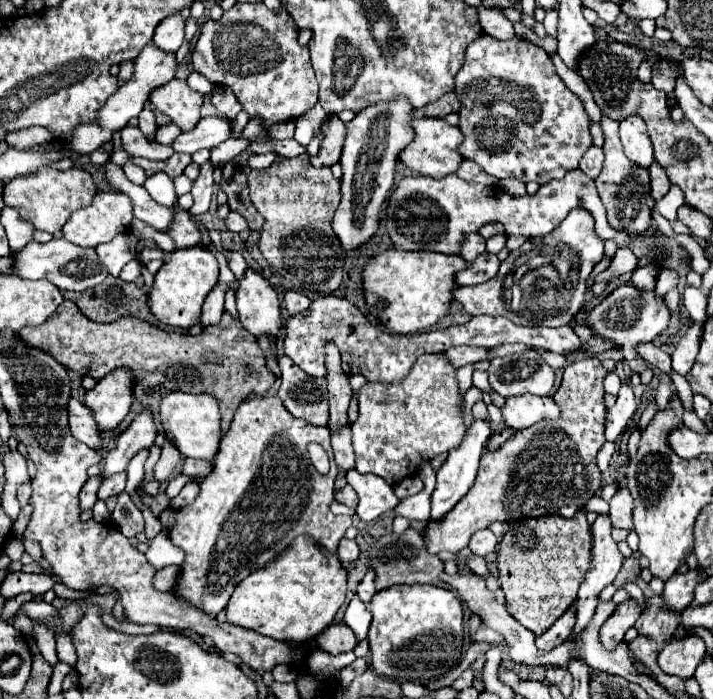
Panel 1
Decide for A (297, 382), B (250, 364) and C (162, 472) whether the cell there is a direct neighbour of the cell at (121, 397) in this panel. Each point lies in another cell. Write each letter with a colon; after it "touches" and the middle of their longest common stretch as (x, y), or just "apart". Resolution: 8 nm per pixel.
A: apart
B: touches (119, 367)
C: apart

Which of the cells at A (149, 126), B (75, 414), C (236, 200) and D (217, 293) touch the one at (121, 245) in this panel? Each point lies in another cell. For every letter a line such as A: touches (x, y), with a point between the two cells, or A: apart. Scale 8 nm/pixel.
A: apart
B: apart
C: apart
D: apart

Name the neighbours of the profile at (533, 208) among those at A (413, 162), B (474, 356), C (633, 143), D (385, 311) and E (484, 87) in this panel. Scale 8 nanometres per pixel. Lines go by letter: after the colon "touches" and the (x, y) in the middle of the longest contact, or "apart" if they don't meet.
A: touches (431, 177)
B: apart
C: apart
D: touches (427, 250)
E: touches (559, 178)

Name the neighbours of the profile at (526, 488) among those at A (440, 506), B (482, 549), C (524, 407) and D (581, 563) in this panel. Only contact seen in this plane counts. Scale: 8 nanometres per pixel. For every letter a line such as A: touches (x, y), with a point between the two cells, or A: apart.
A: touches (466, 492)
B: touches (474, 532)
C: touches (545, 419)
D: touches (552, 514)

